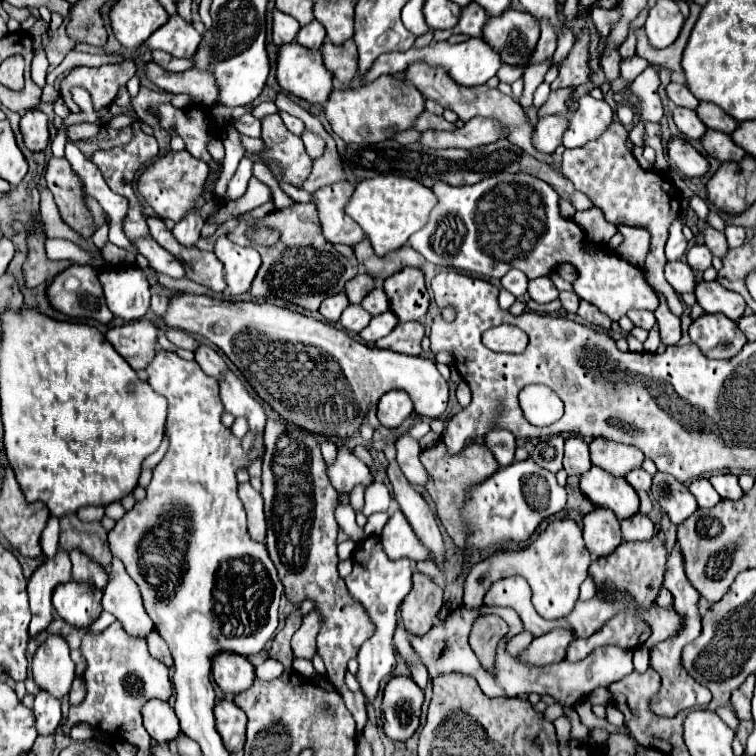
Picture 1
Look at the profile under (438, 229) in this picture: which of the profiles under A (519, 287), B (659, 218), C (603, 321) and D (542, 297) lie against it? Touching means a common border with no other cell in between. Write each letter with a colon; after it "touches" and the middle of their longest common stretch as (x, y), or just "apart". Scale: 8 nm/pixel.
A: touches (517, 269)
B: touches (649, 284)
C: touches (597, 308)
D: touches (538, 277)

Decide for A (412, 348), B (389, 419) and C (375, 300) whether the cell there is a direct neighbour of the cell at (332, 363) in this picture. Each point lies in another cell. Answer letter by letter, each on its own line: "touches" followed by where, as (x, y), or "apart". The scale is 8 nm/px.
A: touches (397, 352)
B: touches (398, 389)
C: apart

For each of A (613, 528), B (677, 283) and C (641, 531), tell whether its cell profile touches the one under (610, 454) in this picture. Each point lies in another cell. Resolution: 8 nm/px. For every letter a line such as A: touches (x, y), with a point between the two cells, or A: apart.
A: apart
B: apart
C: apart

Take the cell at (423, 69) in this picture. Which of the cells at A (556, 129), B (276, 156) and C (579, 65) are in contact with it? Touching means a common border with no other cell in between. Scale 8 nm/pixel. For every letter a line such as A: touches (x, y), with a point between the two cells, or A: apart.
A: touches (535, 146)
B: apart
C: apart

